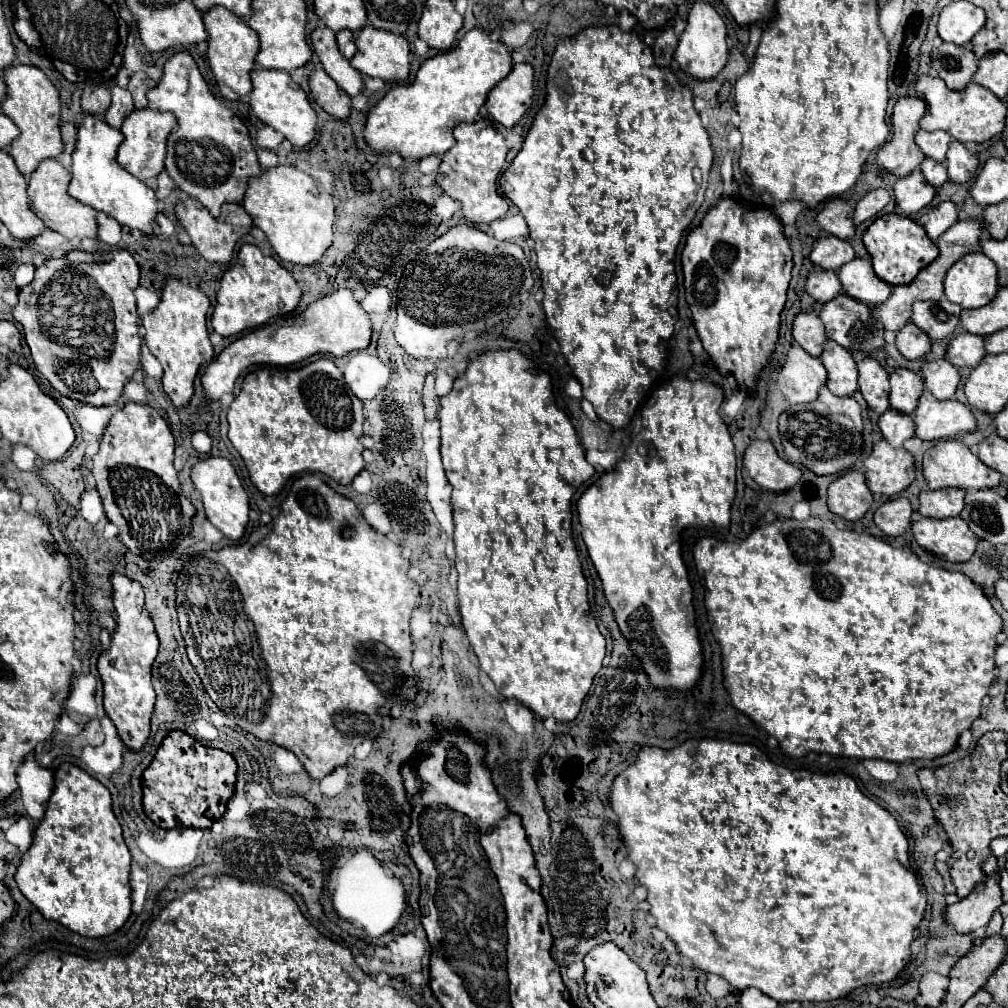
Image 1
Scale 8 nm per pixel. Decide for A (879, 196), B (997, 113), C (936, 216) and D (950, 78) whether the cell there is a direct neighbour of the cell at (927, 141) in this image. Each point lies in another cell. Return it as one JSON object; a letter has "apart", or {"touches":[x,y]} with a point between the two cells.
{"A":"apart","B":{"touches":[938,129]},"C":"apart","D":"apart"}

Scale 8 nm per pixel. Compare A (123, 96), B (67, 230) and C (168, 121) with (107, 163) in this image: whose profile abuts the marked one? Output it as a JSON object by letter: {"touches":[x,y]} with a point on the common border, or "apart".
{"A":{"touches":[109,125]},"B":{"touches":[74,197]},"C":{"touches":[120,164]}}

